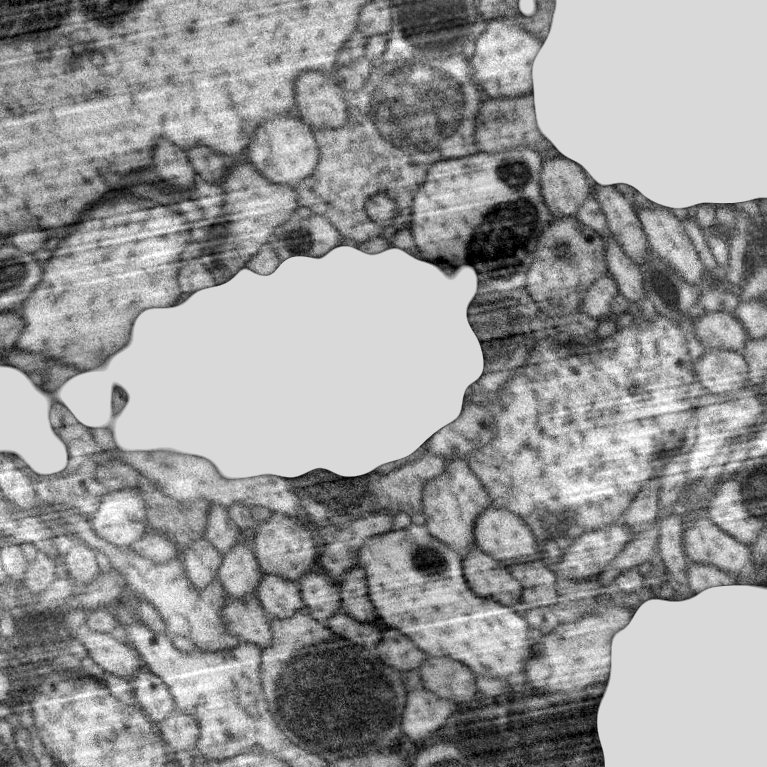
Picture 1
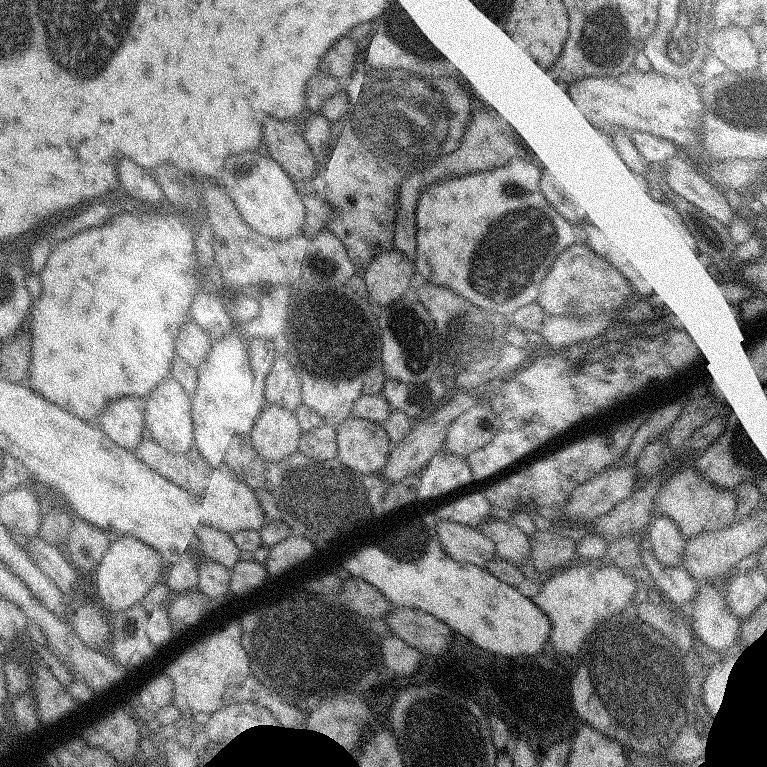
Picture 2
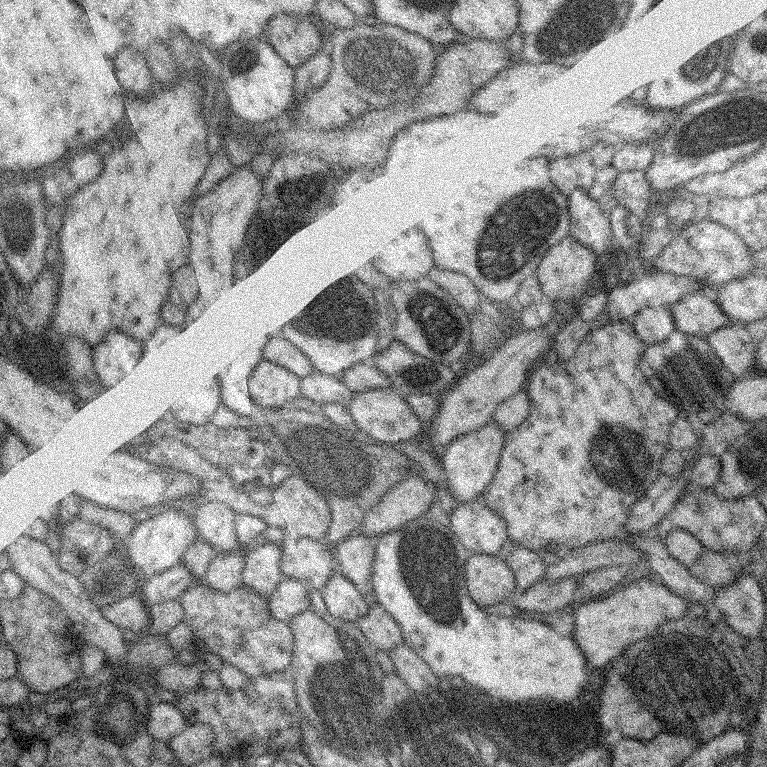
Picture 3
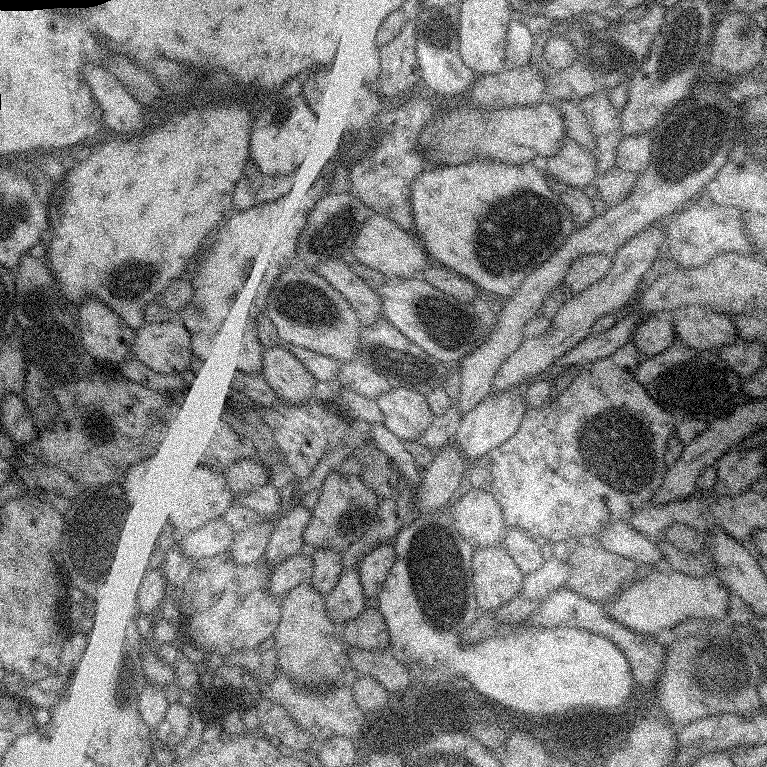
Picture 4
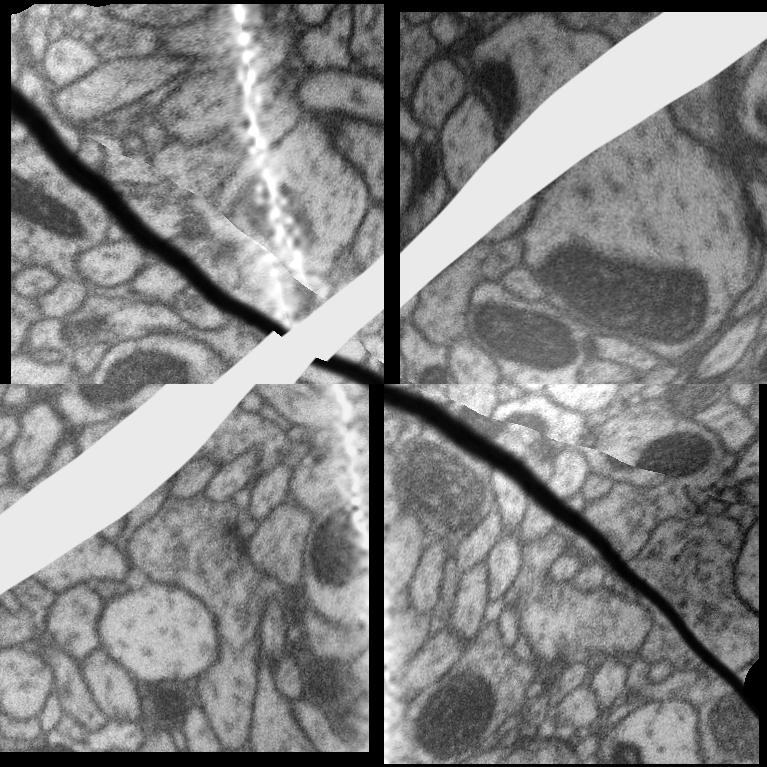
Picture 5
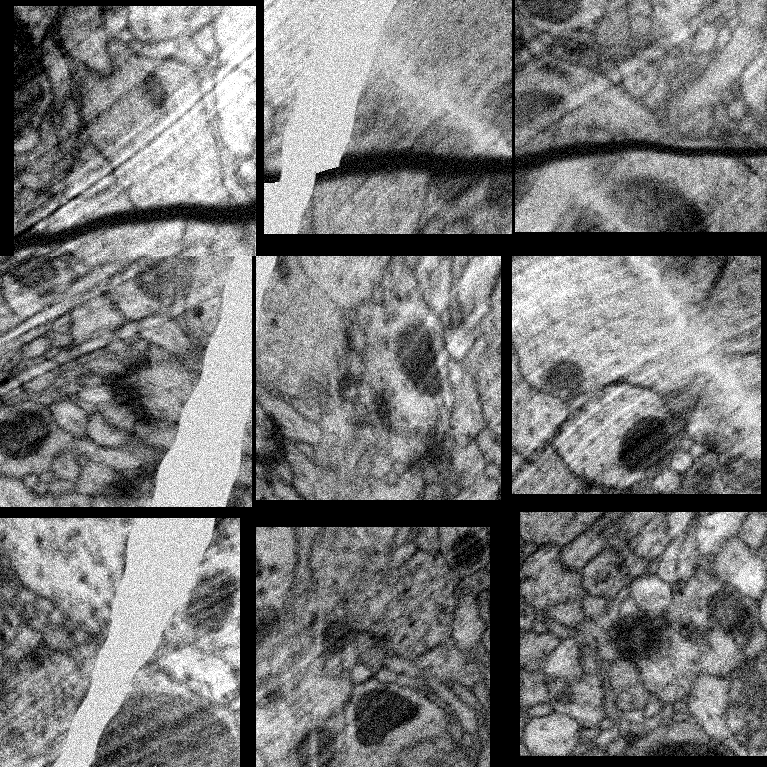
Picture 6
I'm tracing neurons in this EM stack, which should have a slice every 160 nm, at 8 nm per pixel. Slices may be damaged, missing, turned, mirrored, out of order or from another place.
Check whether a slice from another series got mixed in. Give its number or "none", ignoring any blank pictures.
6

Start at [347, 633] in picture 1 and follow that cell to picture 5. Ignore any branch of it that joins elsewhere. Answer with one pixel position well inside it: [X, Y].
[426, 582]

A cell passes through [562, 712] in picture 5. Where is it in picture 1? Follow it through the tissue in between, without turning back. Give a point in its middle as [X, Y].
[181, 731]

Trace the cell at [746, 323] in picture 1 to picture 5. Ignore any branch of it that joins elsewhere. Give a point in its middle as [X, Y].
[113, 264]

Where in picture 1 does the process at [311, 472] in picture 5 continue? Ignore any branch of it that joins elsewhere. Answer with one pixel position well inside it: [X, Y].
[504, 535]

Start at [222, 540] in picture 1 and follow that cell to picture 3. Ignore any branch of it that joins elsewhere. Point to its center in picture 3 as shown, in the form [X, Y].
[216, 523]

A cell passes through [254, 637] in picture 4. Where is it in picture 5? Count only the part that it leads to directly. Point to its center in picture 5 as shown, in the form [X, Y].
[564, 628]

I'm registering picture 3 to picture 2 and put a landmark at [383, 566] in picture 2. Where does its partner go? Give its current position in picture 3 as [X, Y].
[414, 605]

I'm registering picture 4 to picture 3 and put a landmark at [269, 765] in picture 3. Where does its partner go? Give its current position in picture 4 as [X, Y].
[237, 749]

